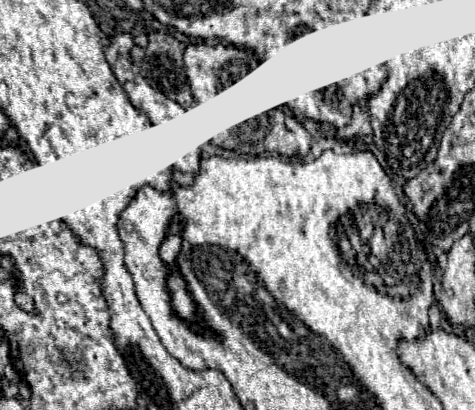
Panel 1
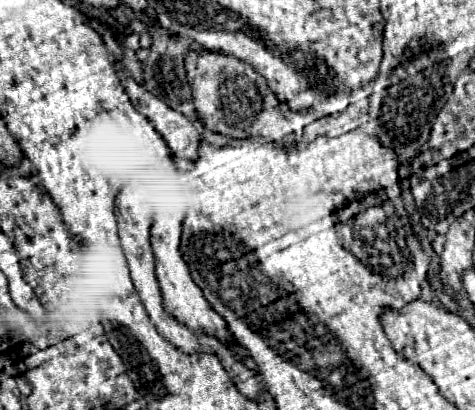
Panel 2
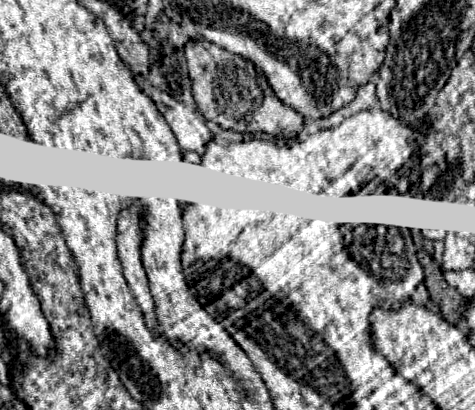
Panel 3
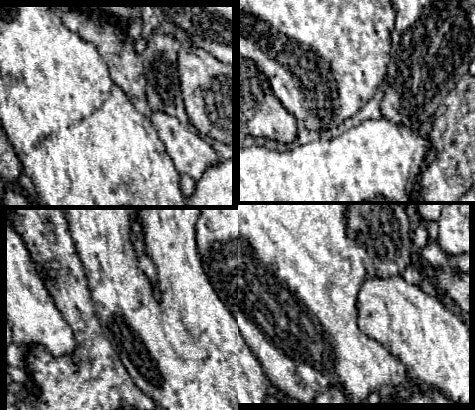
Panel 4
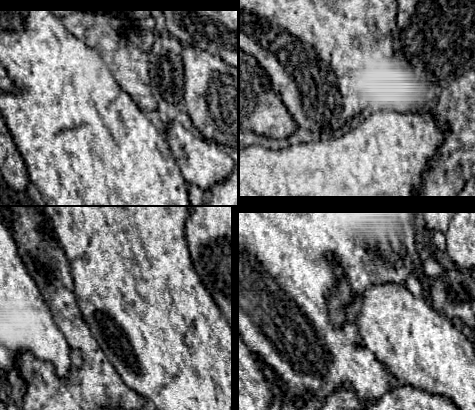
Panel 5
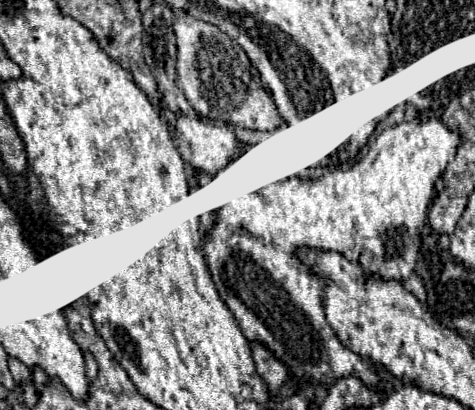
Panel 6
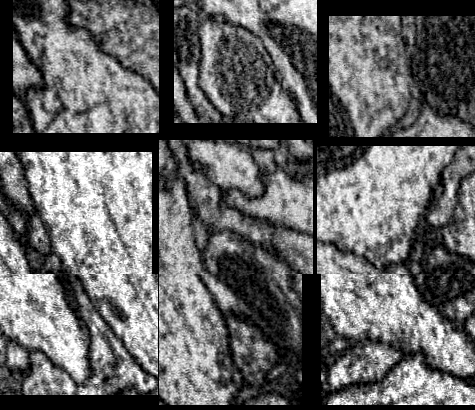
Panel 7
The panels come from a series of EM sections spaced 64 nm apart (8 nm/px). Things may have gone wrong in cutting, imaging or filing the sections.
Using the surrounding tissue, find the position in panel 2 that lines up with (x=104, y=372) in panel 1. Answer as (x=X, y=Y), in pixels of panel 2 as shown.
(x=103, y=369)

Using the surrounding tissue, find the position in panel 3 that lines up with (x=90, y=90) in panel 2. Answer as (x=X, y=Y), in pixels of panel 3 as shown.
(x=93, y=72)

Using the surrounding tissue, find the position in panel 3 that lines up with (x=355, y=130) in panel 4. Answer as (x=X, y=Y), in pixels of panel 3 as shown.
(x=356, y=119)

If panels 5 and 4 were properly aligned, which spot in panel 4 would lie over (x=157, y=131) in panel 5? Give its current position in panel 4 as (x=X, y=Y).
(x=152, y=126)

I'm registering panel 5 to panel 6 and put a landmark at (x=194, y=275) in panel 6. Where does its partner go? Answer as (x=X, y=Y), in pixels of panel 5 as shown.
(x=182, y=265)

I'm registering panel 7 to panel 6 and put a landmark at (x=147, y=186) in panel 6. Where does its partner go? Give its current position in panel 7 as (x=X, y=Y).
(x=144, y=209)

